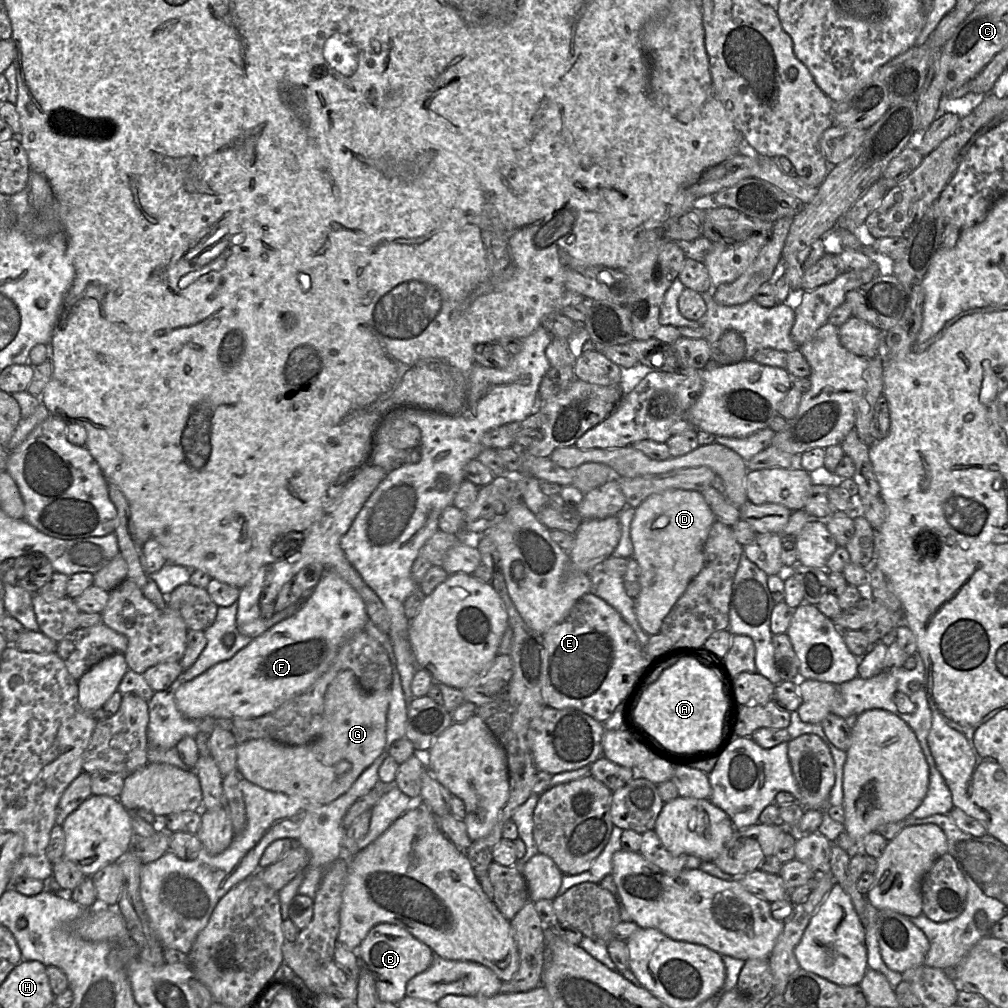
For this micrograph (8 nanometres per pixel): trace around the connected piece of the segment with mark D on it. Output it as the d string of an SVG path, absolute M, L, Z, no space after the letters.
M667 490L651 495L634 509L630 525L633 558L640 569L641 590L635 599L635 613L642 630L648 635L659 634L664 618L681 597L689 583L702 570L704 545L716 517L700 492Z

